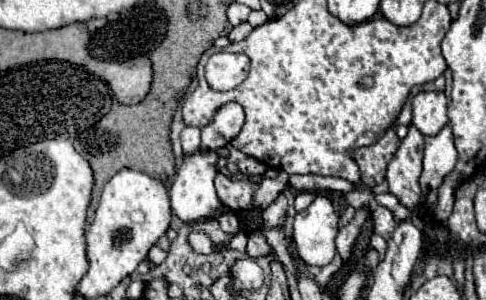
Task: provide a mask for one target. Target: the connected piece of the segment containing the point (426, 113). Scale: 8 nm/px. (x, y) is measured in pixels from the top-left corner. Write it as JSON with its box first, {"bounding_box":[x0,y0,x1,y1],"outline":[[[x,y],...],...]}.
{"bounding_box":[412,91,448,135],"outline":[[[420,91],[412,97],[412,125],[422,135],[438,133],[448,123],[448,99],[444,91]]]}

